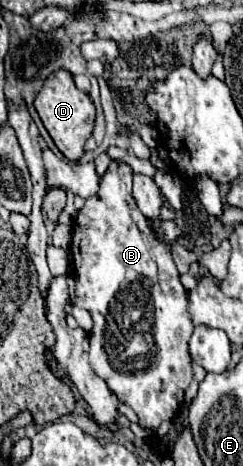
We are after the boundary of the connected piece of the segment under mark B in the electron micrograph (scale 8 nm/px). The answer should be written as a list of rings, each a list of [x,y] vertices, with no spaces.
[[[112,161],[108,171],[104,173],[104,177],[100,179],[100,191],[96,195],[88,197],[84,207],[76,213],[70,251],[72,251],[72,263],[74,263],[72,275],[74,275],[74,283],[76,283],[76,305],[88,309],[92,319],[94,319],[94,329],[90,333],[90,365],[92,365],[94,373],[108,383],[108,387],[120,397],[122,403],[130,405],[136,411],[142,427],[154,429],[162,421],[172,421],[176,411],[180,409],[180,405],[184,401],[184,391],[188,389],[188,385],[192,383],[192,377],[194,377],[192,361],[188,357],[188,337],[192,335],[194,325],[192,325],[192,319],[190,319],[190,313],[188,313],[188,295],[186,295],[186,289],[182,287],[182,283],[178,279],[178,269],[176,269],[176,263],[174,263],[174,259],[172,259],[172,255],[168,251],[168,245],[160,243],[156,239],[152,227],[148,225],[148,219],[136,207],[136,201],[132,197],[132,167],[128,163]]]

